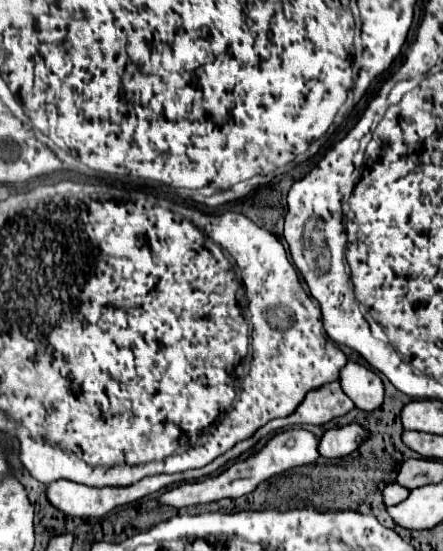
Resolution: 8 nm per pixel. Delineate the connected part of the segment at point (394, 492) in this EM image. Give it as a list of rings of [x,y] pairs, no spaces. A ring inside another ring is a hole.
[[[391,483],[385,487],[383,491],[383,499],[385,499],[385,505],[399,505],[399,501],[407,499],[407,493],[411,493],[407,487],[399,485],[399,483]]]

